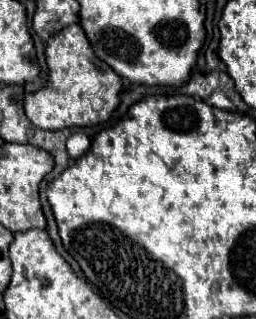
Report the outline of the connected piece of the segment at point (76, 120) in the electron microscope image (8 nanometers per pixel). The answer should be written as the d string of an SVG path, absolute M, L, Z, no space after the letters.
M70 24L50 36L44 48L48 64L48 84L24 96L24 112L30 122L42 130L60 130L68 126L94 126L106 122L118 106L122 78L94 60L86 34L78 24Z

